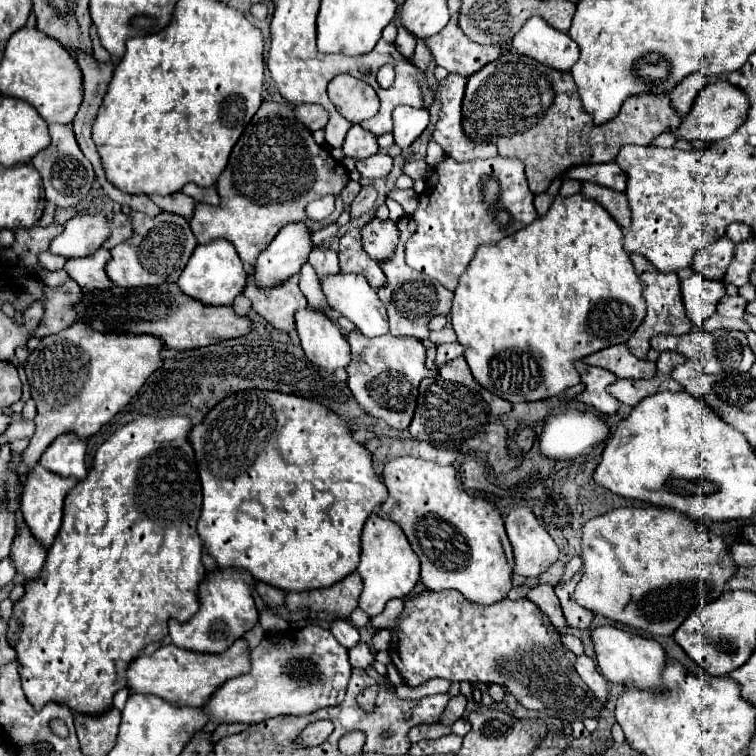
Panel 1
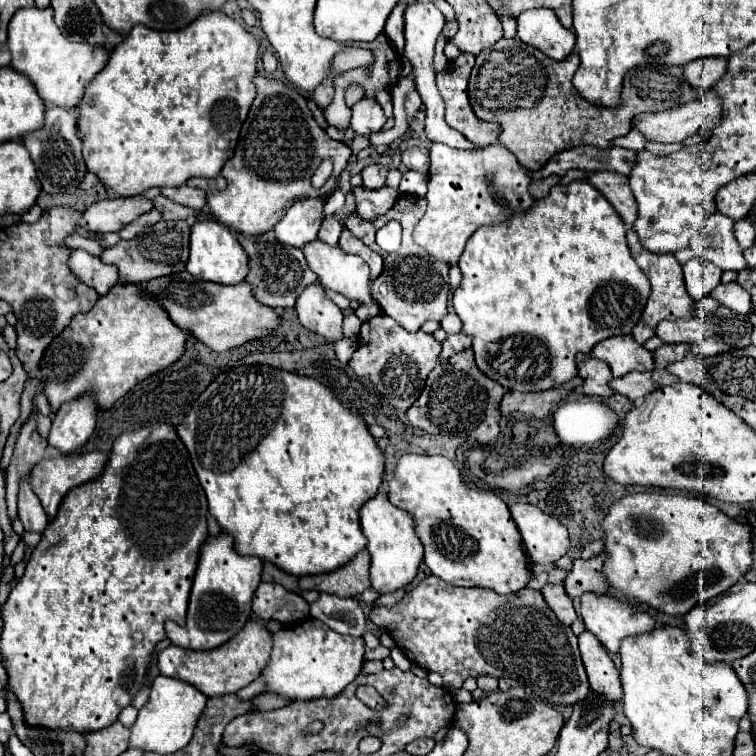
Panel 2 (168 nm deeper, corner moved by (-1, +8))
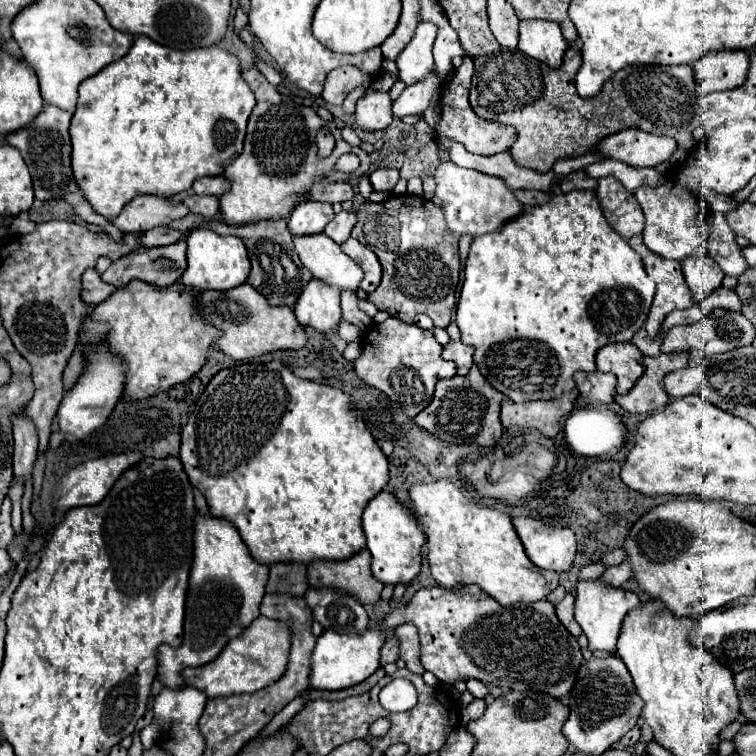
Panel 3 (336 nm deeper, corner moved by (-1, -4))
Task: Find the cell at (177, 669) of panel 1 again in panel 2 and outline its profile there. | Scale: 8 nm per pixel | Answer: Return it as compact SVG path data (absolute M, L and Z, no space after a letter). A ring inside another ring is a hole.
M249 620L239 634L235 634L229 642L215 650L205 650L205 652L195 652L195 650L183 650L179 646L169 646L159 654L159 670L165 676L185 680L193 684L197 690L201 690L205 696L225 696L225 694L235 694L237 690L245 688L251 684L259 672L267 666L271 658L271 632L255 622Z

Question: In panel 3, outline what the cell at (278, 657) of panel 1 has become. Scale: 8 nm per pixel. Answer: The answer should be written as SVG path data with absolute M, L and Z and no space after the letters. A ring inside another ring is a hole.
M373 628L363 634L341 636L337 632L325 630L309 656L309 688L311 690L345 690L367 680L379 668L379 650L385 642L385 632Z

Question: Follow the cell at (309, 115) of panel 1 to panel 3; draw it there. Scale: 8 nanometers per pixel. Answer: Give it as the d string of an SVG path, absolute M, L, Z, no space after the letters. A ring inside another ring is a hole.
M339 66L339 68L335 68L335 70L331 70L327 74L321 98L327 104L339 106L339 104L343 104L347 92L351 92L355 86L367 84L367 82L369 82L369 76L365 76L359 68L355 68L355 66Z

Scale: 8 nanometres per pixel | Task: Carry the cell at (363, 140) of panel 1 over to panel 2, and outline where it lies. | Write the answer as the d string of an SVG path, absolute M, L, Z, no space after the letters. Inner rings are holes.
M363 96L357 104L353 104L351 112L353 112L351 128L363 136L379 132L387 120L387 116L383 114L383 108L377 104L377 100L369 96Z

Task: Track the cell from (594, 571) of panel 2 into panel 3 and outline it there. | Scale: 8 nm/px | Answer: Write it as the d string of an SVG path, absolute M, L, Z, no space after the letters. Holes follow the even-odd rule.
M621 562L619 566L613 566L613 568L607 568L603 572L603 576L599 578L603 584L607 586L613 586L613 588L621 588L629 578L631 578L631 566L629 562Z

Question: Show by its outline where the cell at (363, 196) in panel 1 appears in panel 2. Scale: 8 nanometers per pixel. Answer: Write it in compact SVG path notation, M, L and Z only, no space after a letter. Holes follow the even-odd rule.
M369 164L369 166L365 166L363 172L361 172L361 176L363 176L363 186L365 186L365 188L371 188L371 190L385 186L387 172L389 172L389 168L383 166L383 164Z

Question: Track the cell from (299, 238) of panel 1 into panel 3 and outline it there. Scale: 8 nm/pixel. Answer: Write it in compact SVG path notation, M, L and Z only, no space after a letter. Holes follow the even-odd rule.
M301 202L289 216L287 226L293 236L321 234L325 226L333 220L333 208L329 202Z

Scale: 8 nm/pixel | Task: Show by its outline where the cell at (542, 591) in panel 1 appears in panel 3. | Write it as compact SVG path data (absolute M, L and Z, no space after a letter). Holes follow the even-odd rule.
M567 594L567 596L555 606L555 612L557 612L559 622L561 622L573 636L579 636L579 634L581 634L581 628L579 628L579 624L577 624L575 618L573 618L573 602L575 602L575 598L573 598L571 594Z

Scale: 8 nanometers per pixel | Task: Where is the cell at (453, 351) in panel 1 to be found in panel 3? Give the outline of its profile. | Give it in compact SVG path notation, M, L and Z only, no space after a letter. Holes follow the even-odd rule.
M461 340L459 342L449 342L443 348L443 358L455 362L457 374L465 376L469 372L469 368L473 366L473 348L467 346L467 344L463 344Z

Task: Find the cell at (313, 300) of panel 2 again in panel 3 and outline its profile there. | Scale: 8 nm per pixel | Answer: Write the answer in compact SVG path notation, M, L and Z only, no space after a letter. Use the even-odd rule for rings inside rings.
M313 278L295 304L295 316L301 326L315 328L321 334L335 330L341 322L339 290Z

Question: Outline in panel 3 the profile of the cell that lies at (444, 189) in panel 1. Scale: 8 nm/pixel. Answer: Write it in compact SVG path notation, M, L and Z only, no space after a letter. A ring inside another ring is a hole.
M439 162L435 170L435 198L441 198L443 214L447 220L447 230L457 234L459 238L469 234L469 236L479 236L487 232L495 232L501 228L505 222L517 218L523 212L523 206L515 198L513 190L507 188L505 180L499 176L489 176L477 170L467 170L459 168L453 162Z

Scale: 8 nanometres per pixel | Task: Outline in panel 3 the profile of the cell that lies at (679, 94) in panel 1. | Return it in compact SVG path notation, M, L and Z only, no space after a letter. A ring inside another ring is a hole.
M709 52L695 64L695 78L703 94L737 88L747 76L747 52Z

